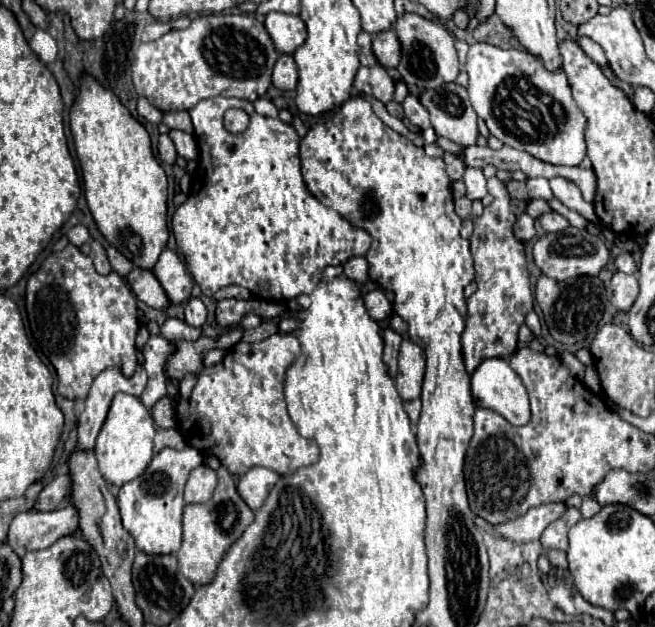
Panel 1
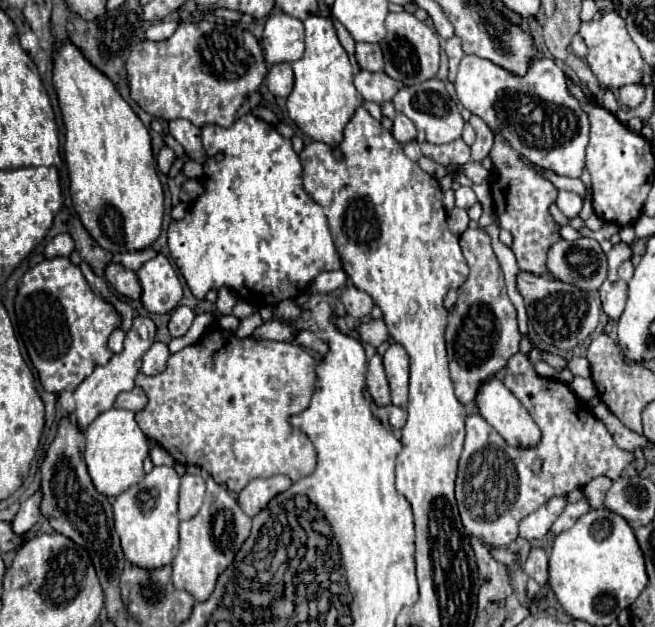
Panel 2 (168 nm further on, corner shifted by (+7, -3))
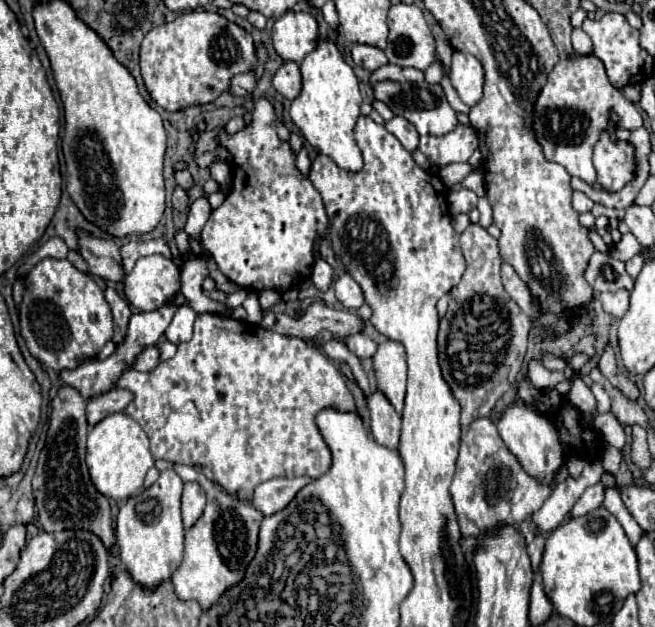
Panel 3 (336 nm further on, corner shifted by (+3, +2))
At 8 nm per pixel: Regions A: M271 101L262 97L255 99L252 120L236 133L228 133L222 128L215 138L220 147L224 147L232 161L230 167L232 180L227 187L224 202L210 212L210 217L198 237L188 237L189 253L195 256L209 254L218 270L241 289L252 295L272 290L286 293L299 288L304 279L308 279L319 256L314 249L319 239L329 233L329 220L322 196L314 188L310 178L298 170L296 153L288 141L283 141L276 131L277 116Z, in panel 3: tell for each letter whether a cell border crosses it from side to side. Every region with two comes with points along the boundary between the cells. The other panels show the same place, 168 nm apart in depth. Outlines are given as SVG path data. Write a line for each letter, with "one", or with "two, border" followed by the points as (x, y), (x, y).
A: one

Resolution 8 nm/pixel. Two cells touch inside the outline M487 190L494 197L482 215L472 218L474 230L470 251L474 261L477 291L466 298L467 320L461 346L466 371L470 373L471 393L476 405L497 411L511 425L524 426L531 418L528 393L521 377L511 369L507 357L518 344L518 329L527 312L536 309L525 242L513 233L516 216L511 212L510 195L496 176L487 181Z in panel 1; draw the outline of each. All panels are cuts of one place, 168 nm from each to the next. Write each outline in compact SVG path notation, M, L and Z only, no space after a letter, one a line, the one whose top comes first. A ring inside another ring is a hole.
M496 176L487 181L487 190L494 197L482 215L472 218L474 230L470 237L470 251L474 261L474 280L477 291L466 298L467 320L461 346L466 371L475 372L483 359L507 358L516 350L518 329L527 312L536 309L529 269L525 256L525 242L513 233L516 216L511 212L510 195Z
M488 357L470 374L471 393L476 405L497 411L511 425L524 426L531 418L528 393L521 377L511 369L507 358Z

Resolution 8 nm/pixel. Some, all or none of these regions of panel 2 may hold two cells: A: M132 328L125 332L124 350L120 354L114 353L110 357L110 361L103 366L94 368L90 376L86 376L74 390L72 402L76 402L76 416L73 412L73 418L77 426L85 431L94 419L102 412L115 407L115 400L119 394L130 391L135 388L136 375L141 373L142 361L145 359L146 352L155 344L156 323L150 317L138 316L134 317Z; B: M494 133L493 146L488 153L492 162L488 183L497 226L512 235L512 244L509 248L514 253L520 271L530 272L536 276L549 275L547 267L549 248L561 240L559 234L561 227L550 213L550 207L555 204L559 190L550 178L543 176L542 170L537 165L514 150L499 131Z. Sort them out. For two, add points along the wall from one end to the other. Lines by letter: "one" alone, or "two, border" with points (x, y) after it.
A: one
B: one

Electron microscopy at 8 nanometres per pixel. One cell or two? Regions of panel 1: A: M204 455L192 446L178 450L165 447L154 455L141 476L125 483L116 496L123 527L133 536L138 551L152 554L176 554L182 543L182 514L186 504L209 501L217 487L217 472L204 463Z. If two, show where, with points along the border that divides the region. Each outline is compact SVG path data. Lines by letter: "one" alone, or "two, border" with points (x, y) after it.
A: two, border (203, 463), (199, 464), (188, 475), (184, 484), (183, 500), (185, 504)

